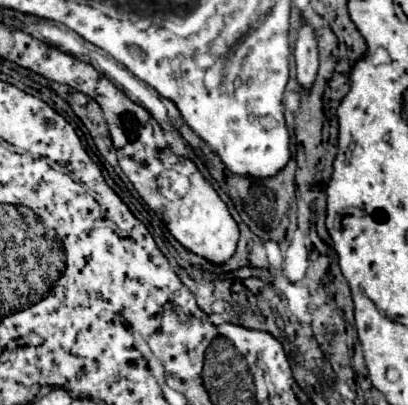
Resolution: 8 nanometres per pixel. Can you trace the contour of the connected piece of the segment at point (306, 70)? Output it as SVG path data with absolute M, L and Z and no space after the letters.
M302 24L298 30L296 38L296 48L294 48L294 58L296 58L296 72L298 72L298 82L304 88L310 88L314 82L316 70L318 70L318 50L316 50L316 34L310 24Z

